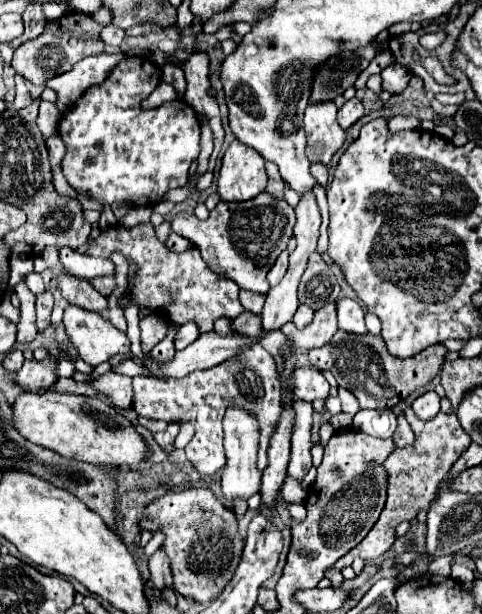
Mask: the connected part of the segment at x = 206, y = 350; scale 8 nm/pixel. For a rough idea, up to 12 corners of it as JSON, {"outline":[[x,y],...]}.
{"outline":[[202,334],[170,362],[148,356],[152,378],[184,378],[236,356],[242,338]]}

